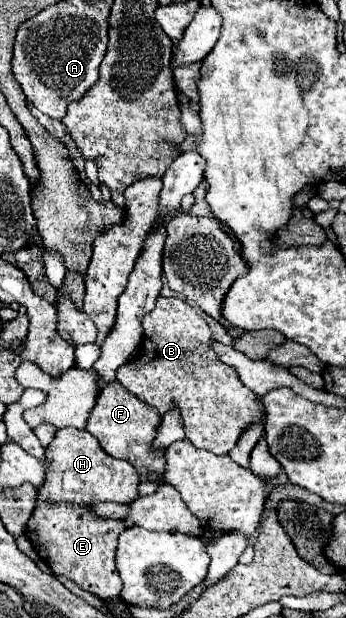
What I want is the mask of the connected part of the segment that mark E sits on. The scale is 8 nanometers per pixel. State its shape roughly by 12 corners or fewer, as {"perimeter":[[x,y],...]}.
{"perimeter":[[43,501],[27,537],[57,575],[115,599],[119,519]]}

